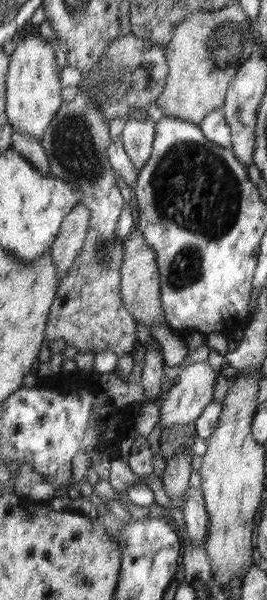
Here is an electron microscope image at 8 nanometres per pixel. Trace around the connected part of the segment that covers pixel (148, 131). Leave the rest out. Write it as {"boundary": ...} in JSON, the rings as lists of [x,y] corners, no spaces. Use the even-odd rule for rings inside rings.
{"boundary":[[[126,119],[122,130],[122,146],[136,170],[140,170],[150,158],[155,134],[154,120]]]}

